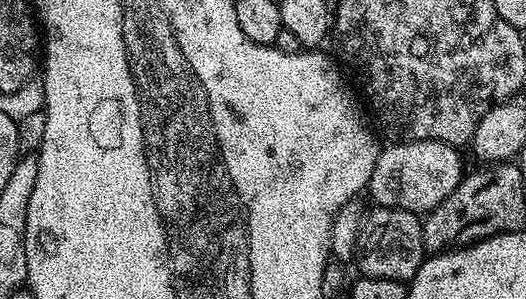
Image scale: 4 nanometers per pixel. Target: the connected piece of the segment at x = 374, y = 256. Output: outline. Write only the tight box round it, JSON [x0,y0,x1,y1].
[355,207,426,282]

